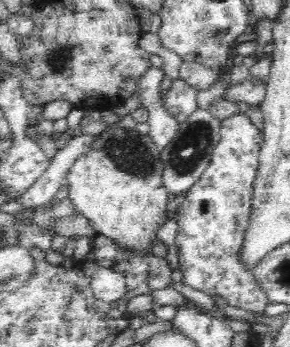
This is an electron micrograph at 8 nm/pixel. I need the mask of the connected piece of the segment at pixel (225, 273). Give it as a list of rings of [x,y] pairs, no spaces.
[[[234,112],[220,120],[219,132],[221,140],[210,155],[208,167],[199,180],[185,193],[185,199],[180,203],[176,217],[178,234],[176,246],[179,250],[181,283],[204,292],[208,296],[221,296],[228,300],[228,306],[236,306],[252,313],[264,314],[269,305],[268,297],[260,289],[254,273],[248,272],[240,264],[240,249],[244,243],[245,231],[249,227],[252,212],[252,195],[254,183],[259,168],[259,151],[264,141],[263,132],[255,127],[250,118],[243,112]]]

